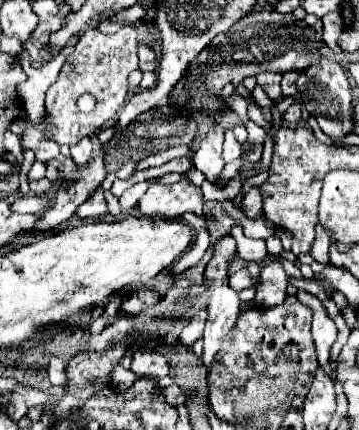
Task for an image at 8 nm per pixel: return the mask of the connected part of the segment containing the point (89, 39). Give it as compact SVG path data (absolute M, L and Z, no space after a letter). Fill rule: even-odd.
M122 26L116 34L102 34L98 28L88 30L78 42L78 46L60 70L56 84L46 92L46 136L58 146L74 146L84 136L92 136L106 122L114 120L118 108L124 104L128 94L128 74L138 68L138 44L136 30L132 26ZM82 94L92 94L98 100L98 114L80 114L76 100Z

